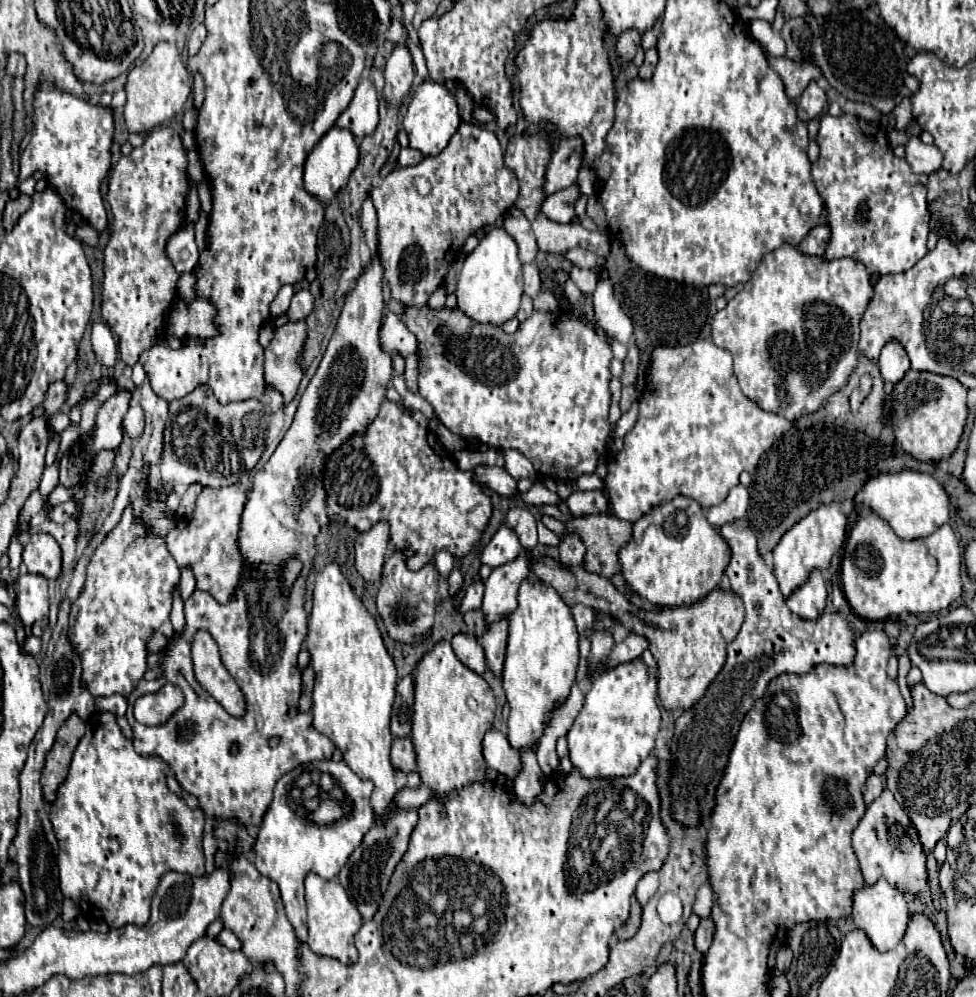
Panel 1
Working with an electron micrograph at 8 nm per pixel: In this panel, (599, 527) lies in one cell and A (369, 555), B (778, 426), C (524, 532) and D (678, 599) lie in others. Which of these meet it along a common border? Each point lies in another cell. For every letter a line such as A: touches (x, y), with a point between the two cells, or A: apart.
A: apart
B: touches (620, 518)
C: apart
D: touches (623, 546)

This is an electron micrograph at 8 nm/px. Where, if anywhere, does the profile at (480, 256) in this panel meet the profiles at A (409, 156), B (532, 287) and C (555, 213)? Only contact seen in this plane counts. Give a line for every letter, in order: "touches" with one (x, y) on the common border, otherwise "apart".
A: apart
B: touches (522, 278)
C: apart

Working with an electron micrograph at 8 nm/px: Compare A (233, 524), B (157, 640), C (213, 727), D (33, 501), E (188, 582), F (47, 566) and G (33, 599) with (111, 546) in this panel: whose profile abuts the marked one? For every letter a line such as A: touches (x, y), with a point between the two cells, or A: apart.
A: touches (171, 553)
B: touches (151, 635)
C: touches (135, 687)
D: apart
E: touches (180, 576)
F: apart
G: apart

